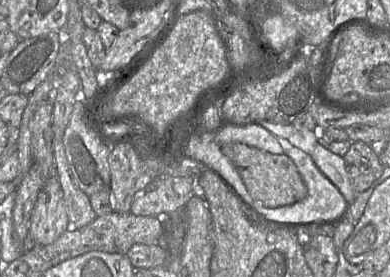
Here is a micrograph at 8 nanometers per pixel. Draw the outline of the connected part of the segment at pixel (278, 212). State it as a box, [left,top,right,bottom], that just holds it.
[253,136,349,226]

